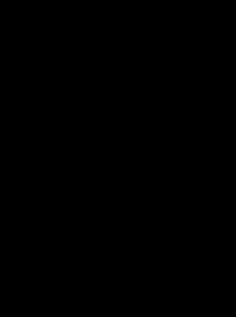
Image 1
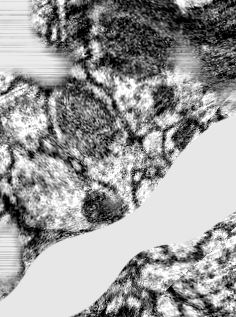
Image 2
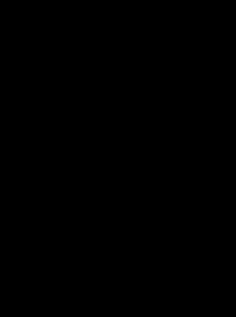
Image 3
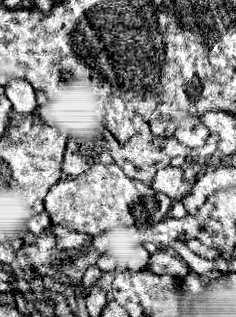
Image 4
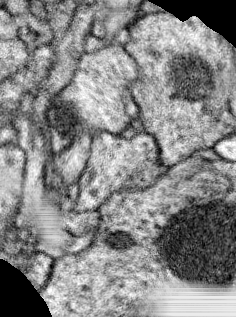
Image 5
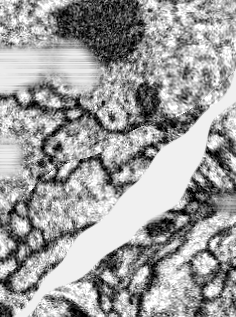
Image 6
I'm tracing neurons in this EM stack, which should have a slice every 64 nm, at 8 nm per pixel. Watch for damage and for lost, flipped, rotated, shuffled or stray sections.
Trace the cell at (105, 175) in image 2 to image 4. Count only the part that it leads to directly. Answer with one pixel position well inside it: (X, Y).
(94, 153)

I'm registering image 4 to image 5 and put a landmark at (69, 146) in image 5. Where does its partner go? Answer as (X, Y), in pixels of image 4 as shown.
(159, 191)

